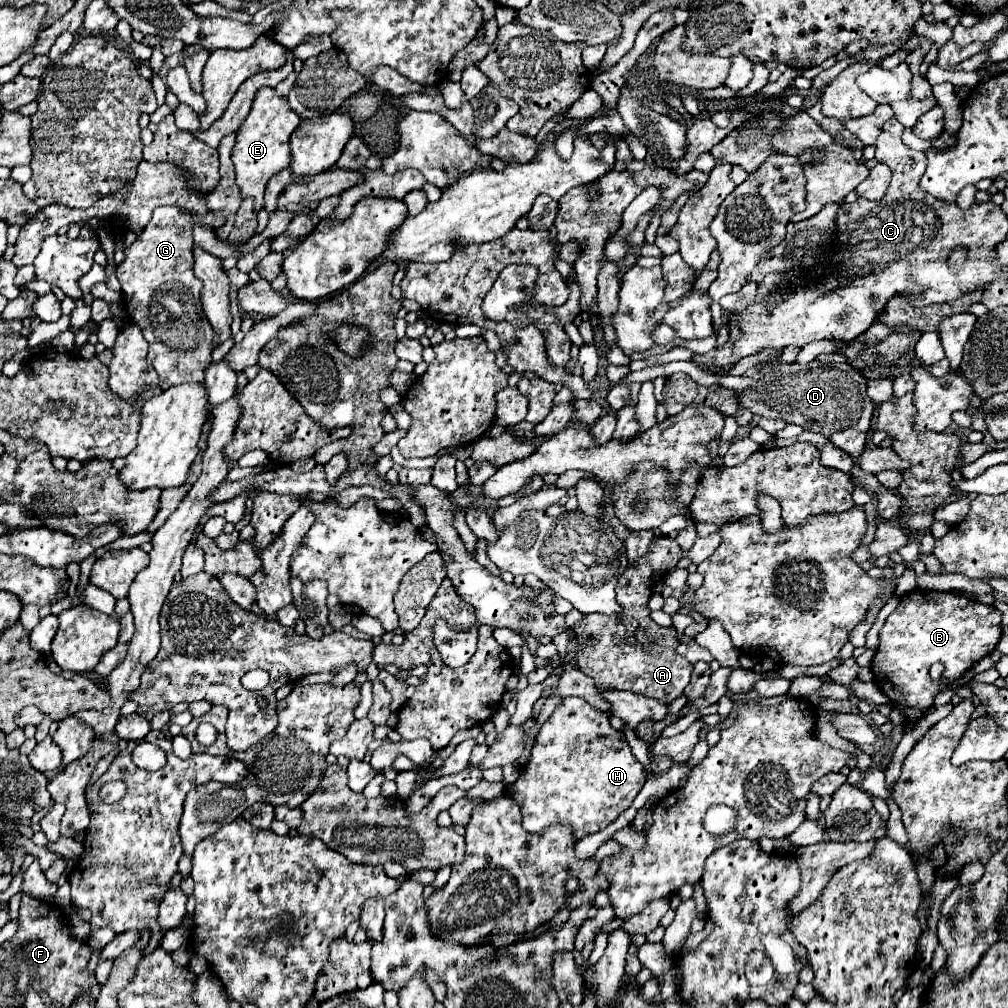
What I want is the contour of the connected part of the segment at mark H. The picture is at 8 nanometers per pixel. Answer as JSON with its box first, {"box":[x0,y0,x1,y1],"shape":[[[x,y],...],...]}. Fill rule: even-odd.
{"box":[506,698,644,838],"shape":[[[564,698],[564,704],[554,710],[554,714],[544,722],[536,734],[532,748],[548,748],[548,752],[532,752],[532,762],[520,772],[518,780],[506,786],[506,794],[522,808],[524,828],[528,832],[542,832],[542,828],[560,822],[572,824],[576,838],[584,838],[606,828],[614,822],[624,810],[628,810],[644,784],[644,768],[634,758],[624,734],[612,728],[606,712],[596,710],[582,698]]]}

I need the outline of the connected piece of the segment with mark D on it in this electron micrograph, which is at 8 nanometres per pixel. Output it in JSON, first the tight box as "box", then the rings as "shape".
{"box":[740,362,874,458],"shape":[[[770,362],[760,364],[764,376],[746,392],[740,394],[740,404],[752,414],[782,418],[790,424],[798,424],[804,430],[824,434],[834,446],[848,452],[852,458],[864,448],[866,432],[870,428],[874,404],[866,396],[866,378],[854,372],[848,364],[788,364],[772,370]]]}

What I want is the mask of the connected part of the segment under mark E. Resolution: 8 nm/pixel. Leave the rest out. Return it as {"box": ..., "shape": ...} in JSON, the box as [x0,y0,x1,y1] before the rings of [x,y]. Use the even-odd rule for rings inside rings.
{"box":[232,86,302,212],"shape":[[[264,86],[258,90],[252,110],[236,134],[236,144],[232,150],[232,162],[236,168],[236,184],[242,192],[242,198],[248,198],[248,196],[254,198],[256,212],[264,208],[264,190],[268,180],[292,164],[290,134],[296,130],[300,120],[302,118],[290,108],[286,96],[280,96],[274,88]]]}

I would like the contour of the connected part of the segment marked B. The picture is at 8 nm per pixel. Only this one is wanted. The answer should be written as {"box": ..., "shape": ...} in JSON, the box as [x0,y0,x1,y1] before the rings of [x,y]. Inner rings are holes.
{"box":[872,588,1002,724],"shape":[[[916,588],[908,596],[900,598],[898,608],[886,618],[886,622],[880,630],[880,644],[878,644],[876,656],[872,660],[874,682],[882,688],[882,692],[886,692],[894,700],[894,704],[902,710],[902,714],[906,716],[906,720],[910,724],[910,722],[918,720],[918,716],[924,714],[928,708],[932,708],[932,700],[940,690],[940,684],[928,676],[928,668],[934,662],[942,662],[946,682],[960,678],[980,658],[990,656],[994,652],[994,648],[1002,636],[1000,620],[1002,620],[1002,614],[994,606],[986,606],[974,598],[964,596],[964,594],[932,592],[932,590]]]}

